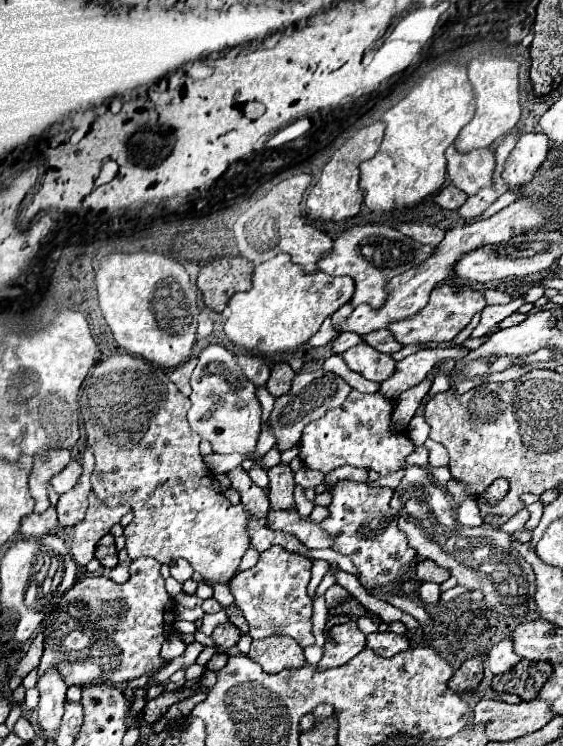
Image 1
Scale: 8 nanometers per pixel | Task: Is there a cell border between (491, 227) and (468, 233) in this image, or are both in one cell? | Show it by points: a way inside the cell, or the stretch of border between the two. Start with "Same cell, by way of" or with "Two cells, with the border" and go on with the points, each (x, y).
Same cell, by way of (469, 231)

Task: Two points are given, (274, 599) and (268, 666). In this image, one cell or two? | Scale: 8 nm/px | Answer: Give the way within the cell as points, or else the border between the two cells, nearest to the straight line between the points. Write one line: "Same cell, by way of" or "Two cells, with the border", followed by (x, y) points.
Two cells, with the border (252, 639), (258, 640), (268, 638), (269, 636), (285, 635), (296, 640), (297, 644), (304, 649)

